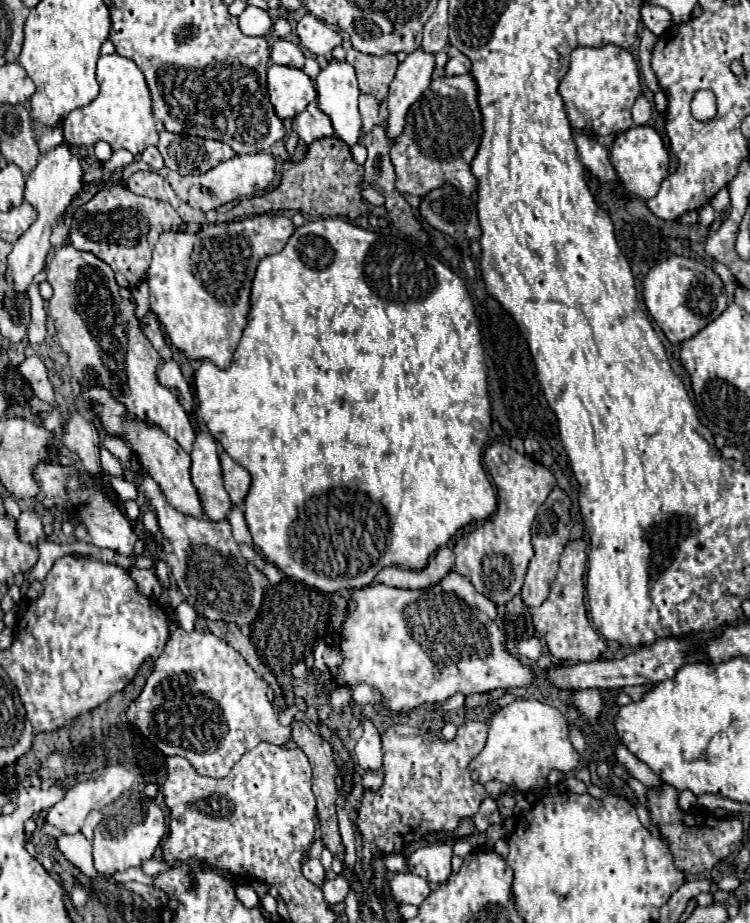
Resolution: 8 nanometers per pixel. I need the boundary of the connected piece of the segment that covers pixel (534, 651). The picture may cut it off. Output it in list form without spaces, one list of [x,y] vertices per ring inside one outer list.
[[[532,637],[532,639],[520,641],[520,643],[512,643],[512,639],[508,639],[506,647],[508,647],[508,651],[512,651],[512,655],[524,655],[530,661],[536,661],[542,655],[544,645],[542,645],[542,641],[538,637]]]

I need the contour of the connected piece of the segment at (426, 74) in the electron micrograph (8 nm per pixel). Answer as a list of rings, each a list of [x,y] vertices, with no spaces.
[[[422,49],[410,53],[406,61],[398,65],[396,77],[390,83],[390,93],[386,99],[386,137],[390,141],[396,141],[402,135],[408,107],[428,89],[432,71],[434,55],[424,53]]]

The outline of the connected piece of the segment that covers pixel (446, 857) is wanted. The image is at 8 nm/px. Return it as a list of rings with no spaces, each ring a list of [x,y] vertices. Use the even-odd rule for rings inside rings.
[[[450,843],[428,845],[422,849],[416,849],[408,857],[408,871],[426,879],[430,883],[430,887],[438,887],[452,873],[450,859],[452,859],[452,845]]]

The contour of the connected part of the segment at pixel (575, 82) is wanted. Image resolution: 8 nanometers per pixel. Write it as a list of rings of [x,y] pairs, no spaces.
[[[616,45],[606,47],[578,47],[572,51],[570,69],[560,81],[558,93],[564,101],[564,111],[572,129],[594,135],[612,135],[630,129],[630,109],[640,95],[638,65],[630,51]]]

